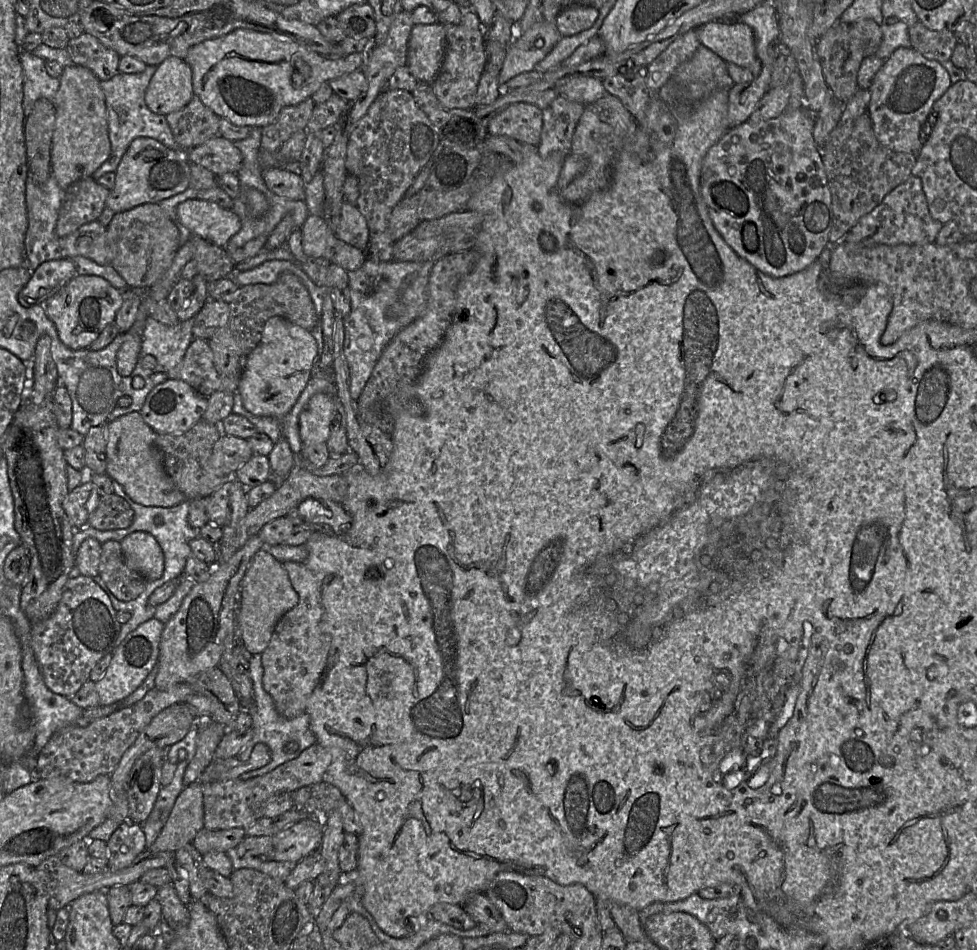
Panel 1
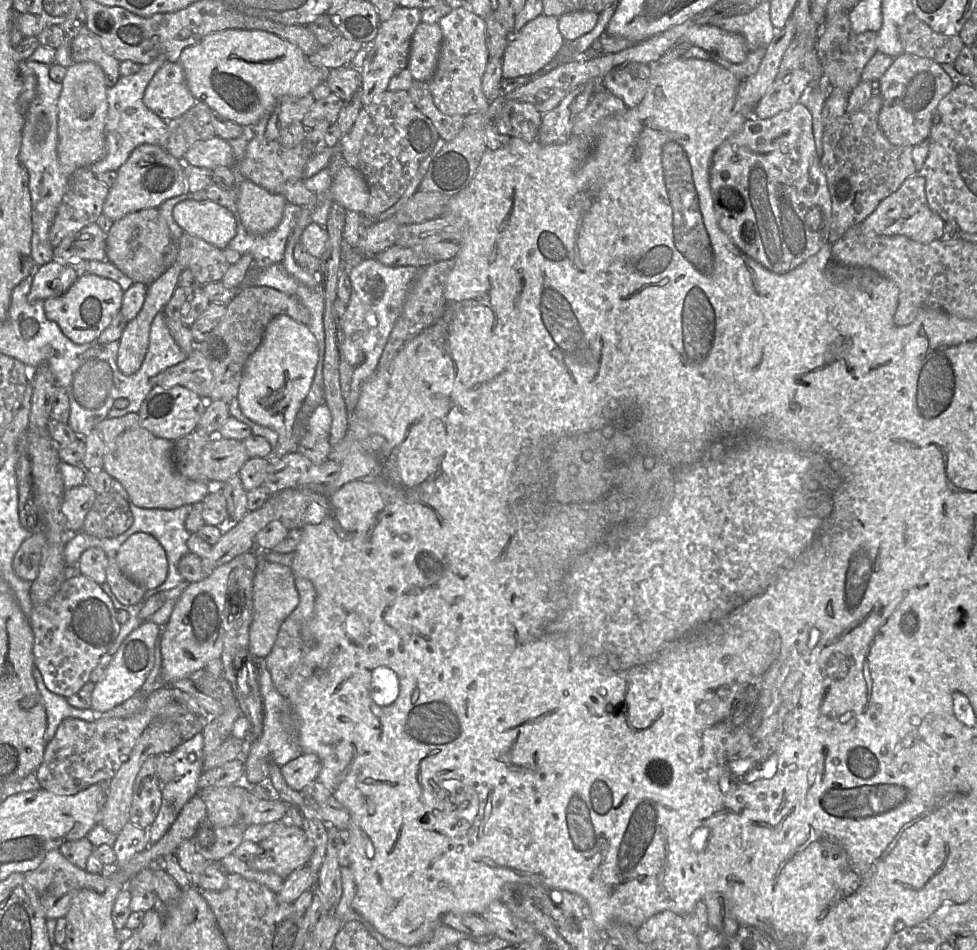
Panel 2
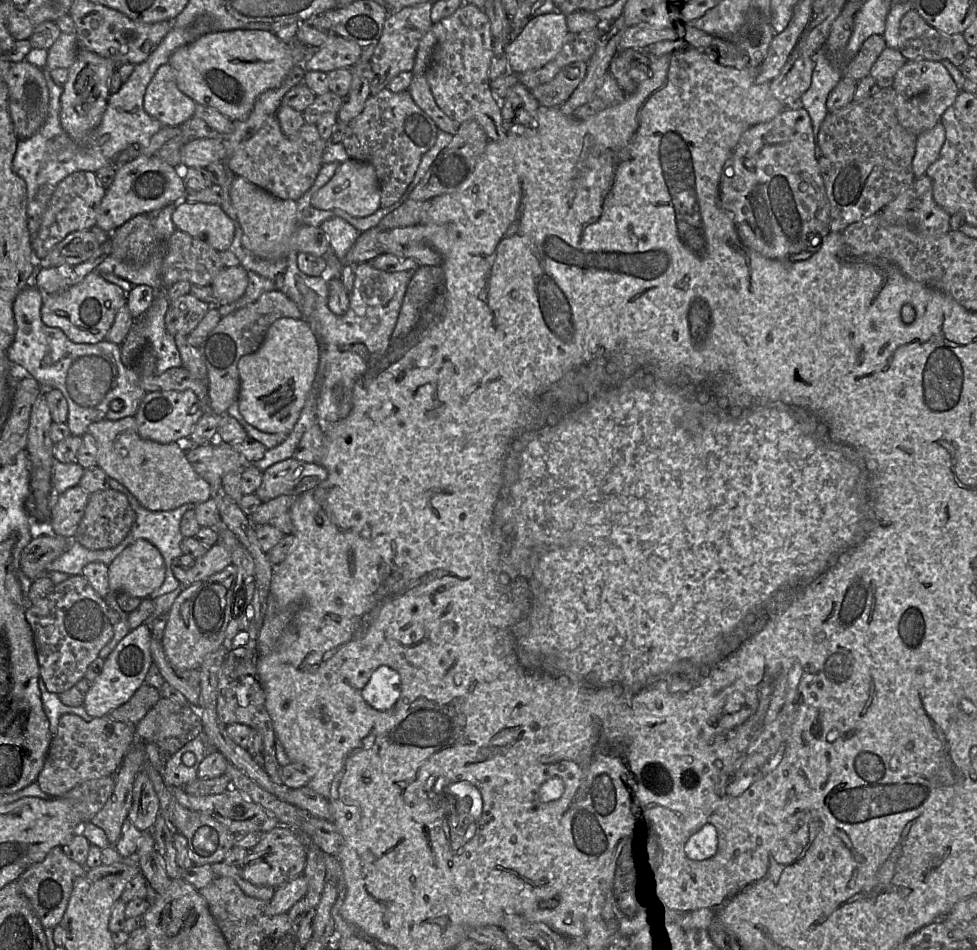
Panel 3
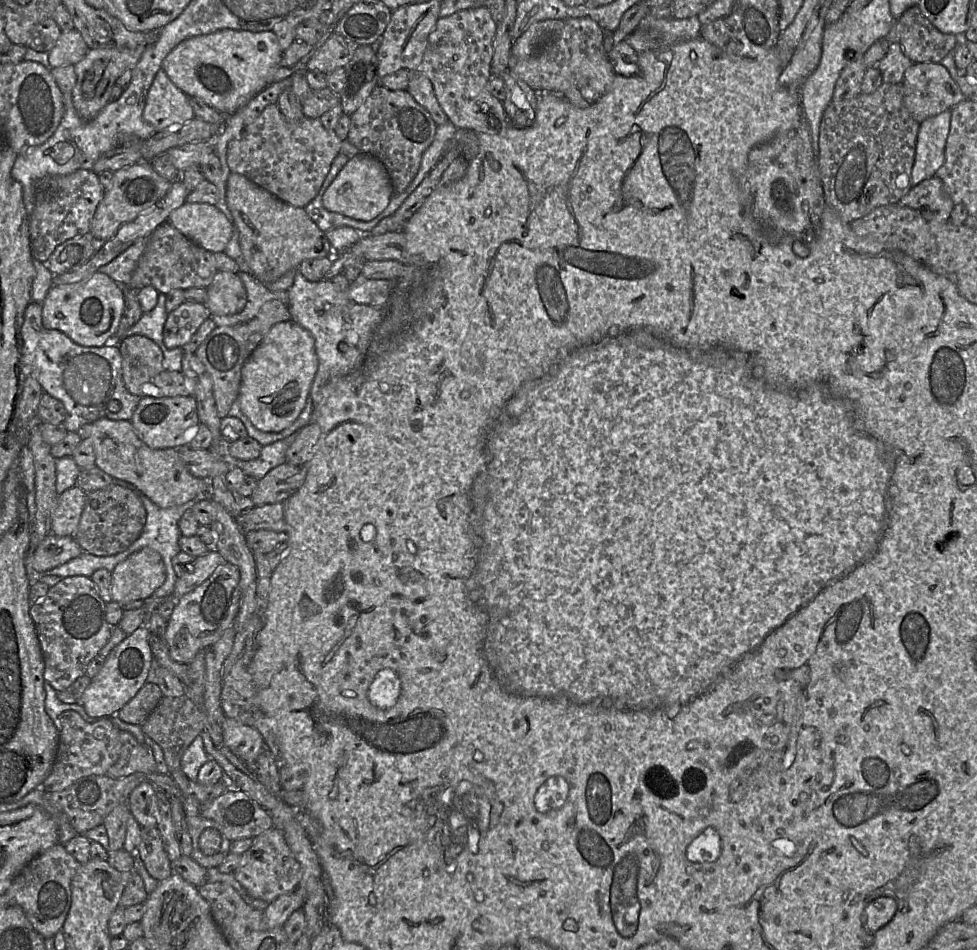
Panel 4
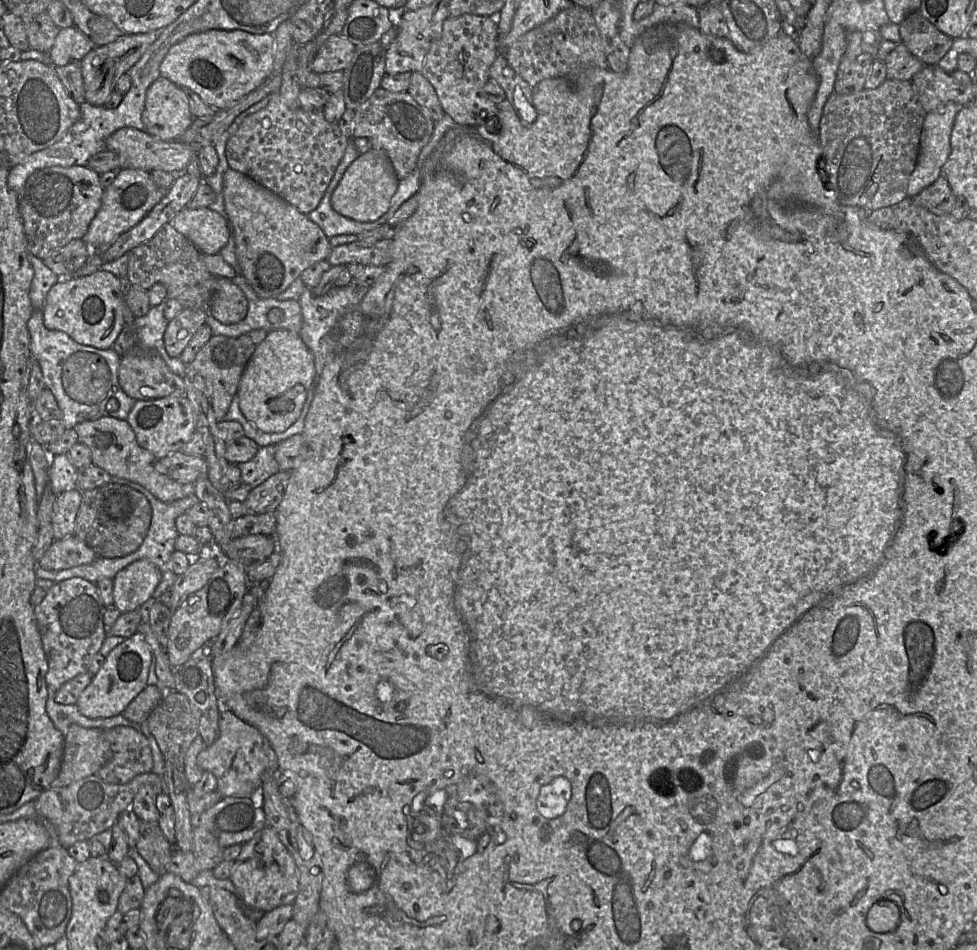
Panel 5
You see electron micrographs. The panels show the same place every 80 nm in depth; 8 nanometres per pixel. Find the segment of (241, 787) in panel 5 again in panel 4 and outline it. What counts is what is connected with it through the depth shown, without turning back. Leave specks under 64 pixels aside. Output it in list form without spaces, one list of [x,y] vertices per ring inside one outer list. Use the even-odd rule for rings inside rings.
[[[225,717],[222,724],[224,745],[249,767],[255,767],[258,756],[266,749],[261,734],[250,726]]]

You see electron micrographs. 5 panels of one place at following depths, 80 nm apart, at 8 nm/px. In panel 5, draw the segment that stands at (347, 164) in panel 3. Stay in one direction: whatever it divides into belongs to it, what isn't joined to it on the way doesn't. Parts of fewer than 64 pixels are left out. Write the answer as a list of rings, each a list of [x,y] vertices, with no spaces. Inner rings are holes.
[[[382,149],[360,154],[346,169],[331,196],[331,206],[340,215],[359,222],[379,219],[390,207],[399,179],[390,158]]]

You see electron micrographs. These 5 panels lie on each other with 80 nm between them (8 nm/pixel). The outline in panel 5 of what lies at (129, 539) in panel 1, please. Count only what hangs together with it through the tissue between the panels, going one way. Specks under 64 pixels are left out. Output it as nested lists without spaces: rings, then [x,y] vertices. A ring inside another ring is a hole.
[[[139,559],[120,570],[113,579],[114,605],[122,612],[130,612],[150,599],[162,578],[158,567],[148,559]]]

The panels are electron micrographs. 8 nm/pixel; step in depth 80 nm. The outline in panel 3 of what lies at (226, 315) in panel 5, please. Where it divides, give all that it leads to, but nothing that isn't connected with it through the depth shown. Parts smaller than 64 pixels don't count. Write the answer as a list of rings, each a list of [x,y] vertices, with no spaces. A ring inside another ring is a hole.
[[[241,265],[224,267],[213,279],[211,288],[217,305],[227,305],[238,300],[248,284],[247,270]]]

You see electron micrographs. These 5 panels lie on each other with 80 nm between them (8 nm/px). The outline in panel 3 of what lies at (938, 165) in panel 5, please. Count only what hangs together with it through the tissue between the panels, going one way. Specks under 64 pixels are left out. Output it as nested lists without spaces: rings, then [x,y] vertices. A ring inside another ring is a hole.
[[[941,122],[918,135],[912,161],[915,178],[925,175],[927,168],[939,158],[944,142],[945,128]]]

